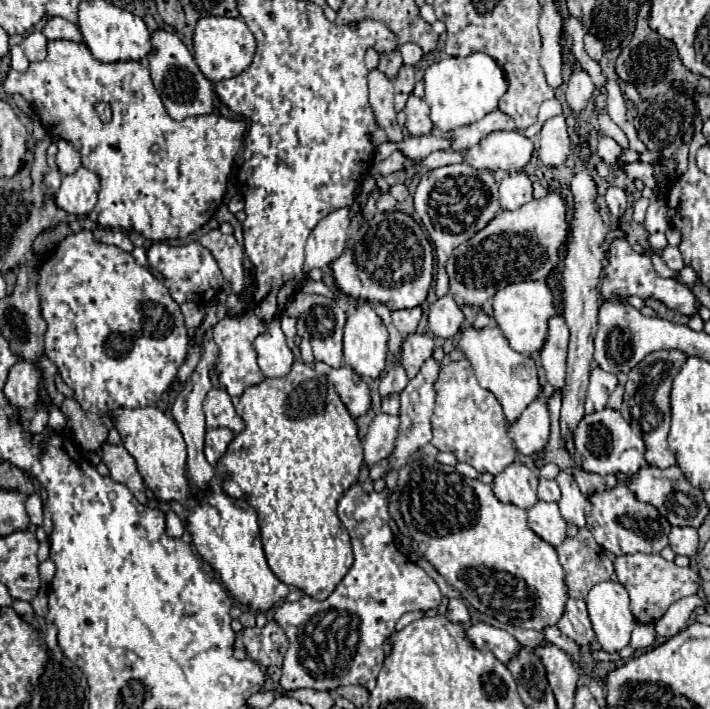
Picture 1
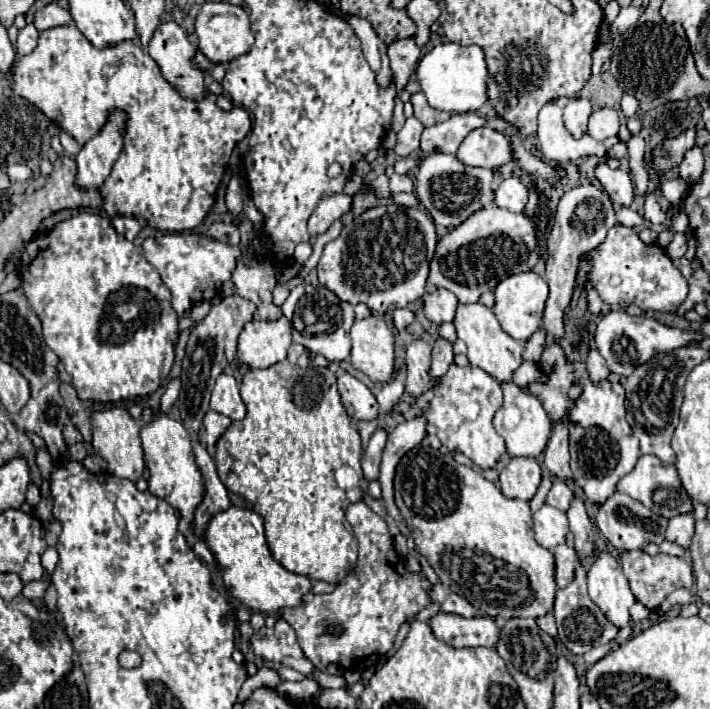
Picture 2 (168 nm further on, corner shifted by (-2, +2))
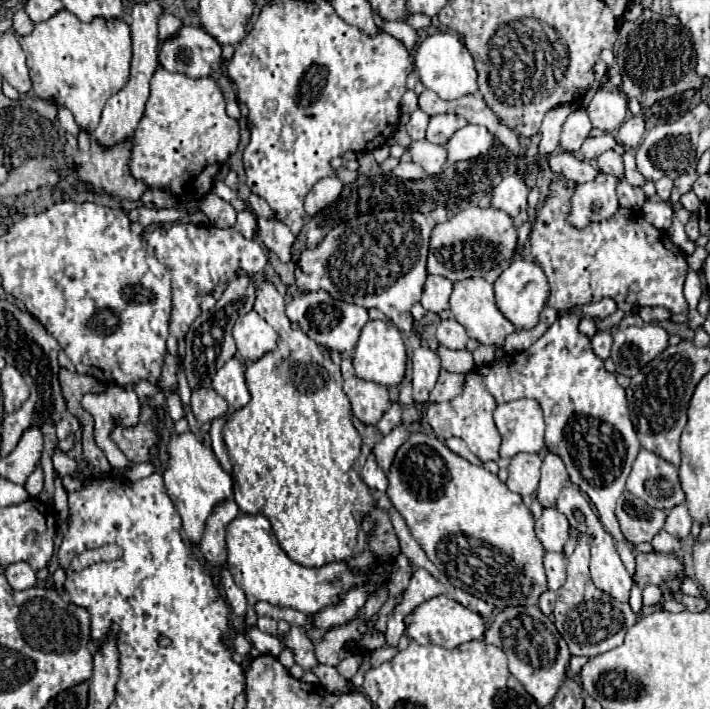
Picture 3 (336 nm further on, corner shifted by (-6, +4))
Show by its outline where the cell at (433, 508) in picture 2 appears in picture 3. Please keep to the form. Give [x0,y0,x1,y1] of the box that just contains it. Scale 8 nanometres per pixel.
[388,434,548,610]

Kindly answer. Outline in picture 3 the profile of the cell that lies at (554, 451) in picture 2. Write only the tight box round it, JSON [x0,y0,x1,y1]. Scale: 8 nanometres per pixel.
[538,452,568,506]

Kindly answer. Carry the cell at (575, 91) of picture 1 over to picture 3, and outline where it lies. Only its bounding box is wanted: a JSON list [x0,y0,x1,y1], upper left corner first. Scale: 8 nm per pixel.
[560,108,592,152]

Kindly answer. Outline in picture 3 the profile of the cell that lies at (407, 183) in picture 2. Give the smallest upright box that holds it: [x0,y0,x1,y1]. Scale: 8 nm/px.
[392,160,426,180]

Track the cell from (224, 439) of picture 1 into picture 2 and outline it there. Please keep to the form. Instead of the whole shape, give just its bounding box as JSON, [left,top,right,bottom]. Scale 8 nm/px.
[200,410,230,446]

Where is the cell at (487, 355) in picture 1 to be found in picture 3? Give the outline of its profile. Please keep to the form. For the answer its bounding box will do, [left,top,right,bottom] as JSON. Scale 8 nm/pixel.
[450,278,516,348]

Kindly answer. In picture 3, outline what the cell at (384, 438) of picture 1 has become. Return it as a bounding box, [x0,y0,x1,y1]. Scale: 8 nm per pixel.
[360,454,388,490]

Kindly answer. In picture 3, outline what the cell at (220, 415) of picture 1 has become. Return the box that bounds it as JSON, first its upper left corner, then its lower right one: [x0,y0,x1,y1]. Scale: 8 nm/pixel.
[212,358,250,410]

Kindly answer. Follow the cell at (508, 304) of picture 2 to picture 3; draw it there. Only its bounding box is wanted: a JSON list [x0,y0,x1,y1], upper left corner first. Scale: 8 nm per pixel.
[494,260,548,330]

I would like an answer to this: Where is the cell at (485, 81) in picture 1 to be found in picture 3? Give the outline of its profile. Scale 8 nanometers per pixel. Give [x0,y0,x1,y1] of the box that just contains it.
[414,32,478,102]

